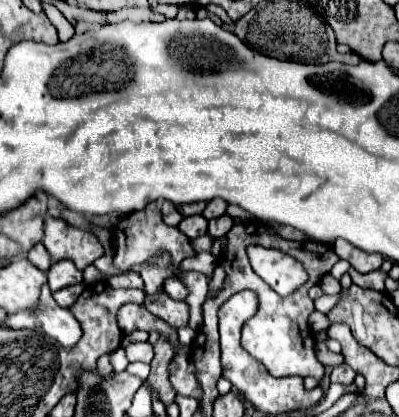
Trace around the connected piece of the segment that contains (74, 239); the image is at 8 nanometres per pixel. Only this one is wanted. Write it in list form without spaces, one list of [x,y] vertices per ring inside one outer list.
[[[46,216],[44,220],[42,244],[56,262],[64,258],[72,260],[80,270],[84,270],[104,254],[104,248],[94,234],[74,228],[62,218],[52,218],[52,216]]]

